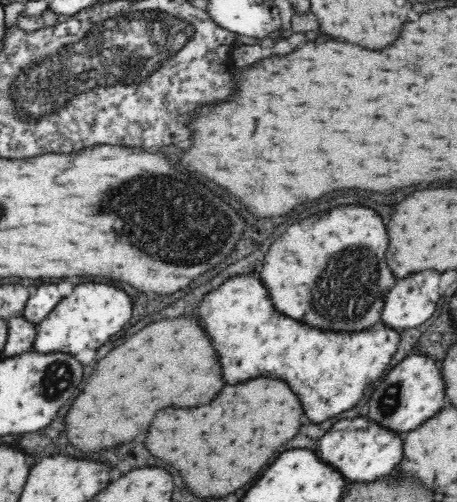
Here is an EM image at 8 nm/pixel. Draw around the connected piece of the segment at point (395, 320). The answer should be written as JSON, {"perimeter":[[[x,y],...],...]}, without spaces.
{"perimeter":[[[421,271],[421,273],[413,273],[409,277],[405,277],[405,279],[399,279],[397,287],[393,291],[389,291],[389,295],[385,299],[381,321],[400,332],[425,323],[435,313],[437,301],[441,297],[439,283],[441,283],[441,273],[437,273],[437,271]]]}

